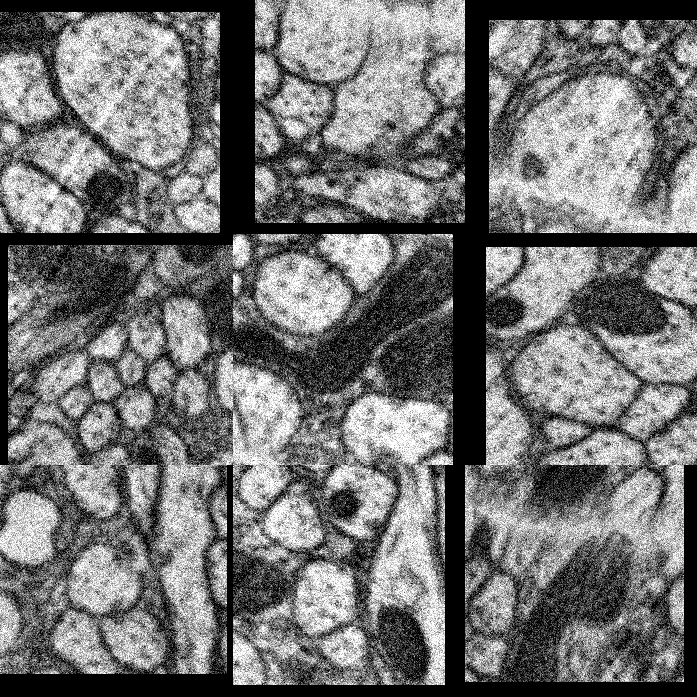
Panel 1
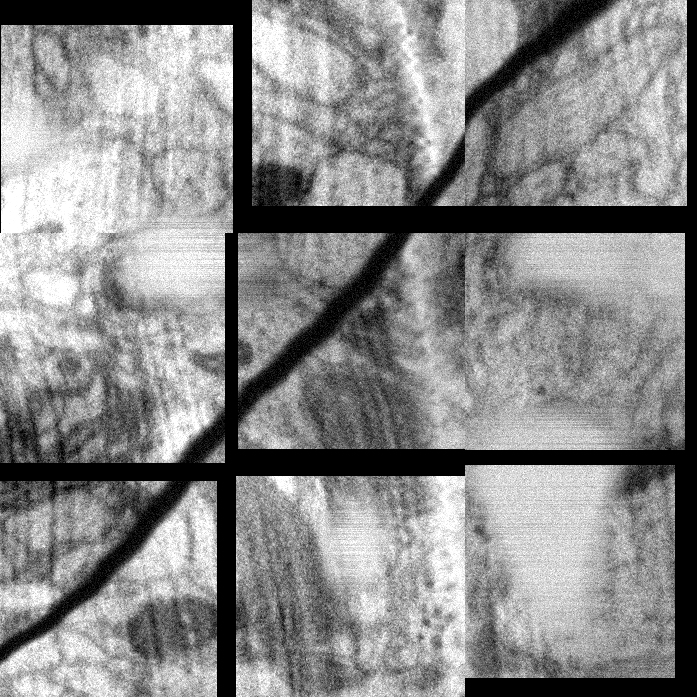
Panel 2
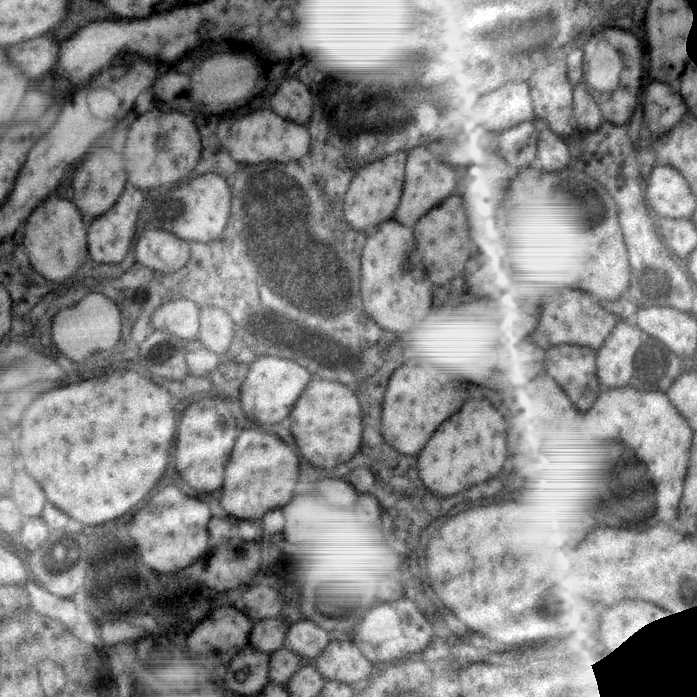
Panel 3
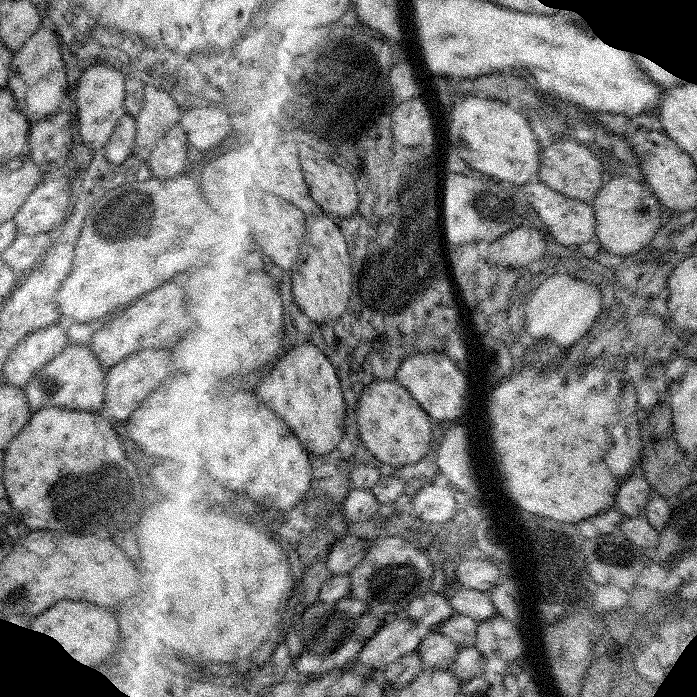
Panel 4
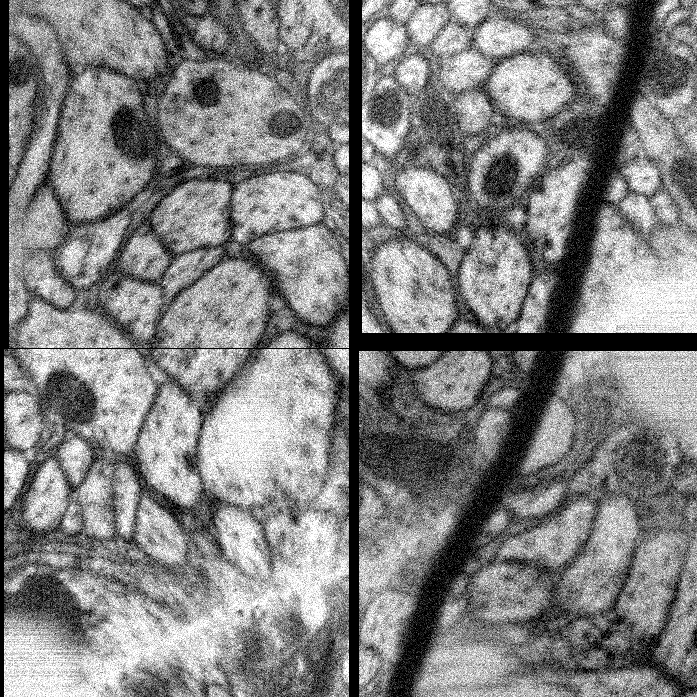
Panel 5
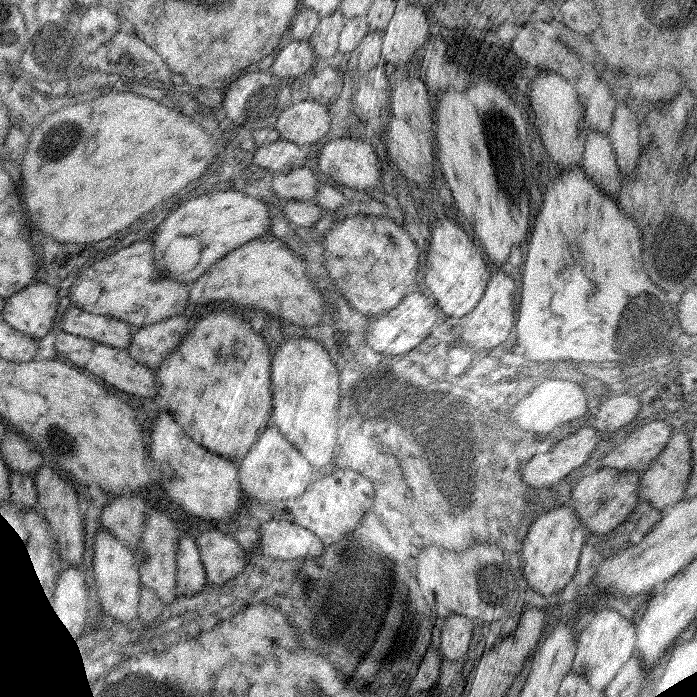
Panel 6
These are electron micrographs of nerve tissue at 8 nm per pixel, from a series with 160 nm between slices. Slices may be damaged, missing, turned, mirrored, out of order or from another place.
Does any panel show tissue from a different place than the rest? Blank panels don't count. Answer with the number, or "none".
2

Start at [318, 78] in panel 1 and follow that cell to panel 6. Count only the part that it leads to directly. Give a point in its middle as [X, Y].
[217, 388]

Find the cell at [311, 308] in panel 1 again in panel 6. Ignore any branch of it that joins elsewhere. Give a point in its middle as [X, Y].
[372, 263]

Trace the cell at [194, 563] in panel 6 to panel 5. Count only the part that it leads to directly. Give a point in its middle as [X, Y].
[126, 487]

